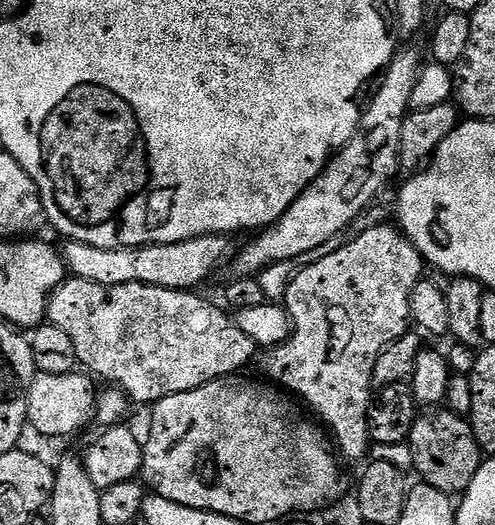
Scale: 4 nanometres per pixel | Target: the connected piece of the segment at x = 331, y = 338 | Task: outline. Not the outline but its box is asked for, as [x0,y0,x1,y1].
[259,226,426,460]

